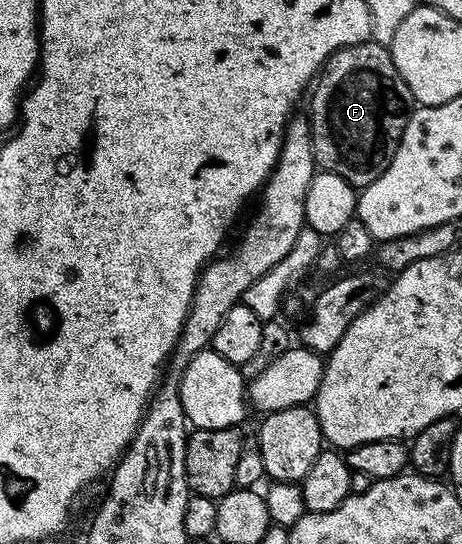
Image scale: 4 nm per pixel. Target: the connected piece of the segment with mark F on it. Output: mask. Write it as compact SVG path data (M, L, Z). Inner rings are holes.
M369 38L332 53L311 92L312 149L317 165L363 190L383 174L398 150L406 122L414 111L410 86L398 74L391 51Z

